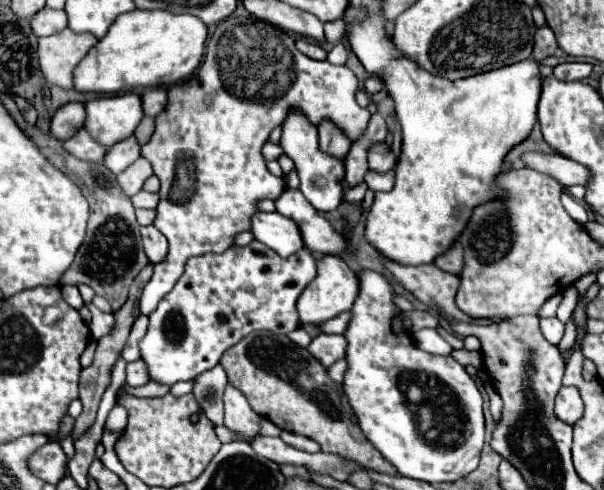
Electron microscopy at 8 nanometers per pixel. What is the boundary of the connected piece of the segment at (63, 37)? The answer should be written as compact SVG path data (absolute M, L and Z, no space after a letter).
M69 27L61 33L39 39L39 65L45 79L63 89L73 87L73 69L97 43L91 33L75 33Z

